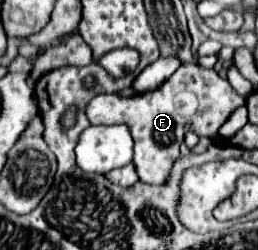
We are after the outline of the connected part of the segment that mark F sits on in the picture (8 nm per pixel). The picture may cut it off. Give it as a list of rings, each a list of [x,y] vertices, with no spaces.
[[[183,64],[169,80],[165,80],[159,88],[151,90],[151,92],[143,92],[143,94],[135,94],[131,98],[119,98],[115,94],[99,94],[97,98],[93,98],[87,106],[87,118],[91,124],[125,124],[131,130],[131,136],[135,140],[135,156],[133,156],[133,164],[137,168],[139,180],[145,184],[155,184],[155,186],[163,186],[169,180],[171,168],[175,164],[175,160],[179,158],[179,146],[183,142],[185,132],[189,130],[189,106],[197,102],[201,104],[197,108],[197,132],[205,132],[205,136],[217,136],[221,124],[229,118],[229,114],[239,108],[239,94],[231,88],[231,84],[227,82],[227,78],[221,78],[213,68],[201,68],[197,64]]]

